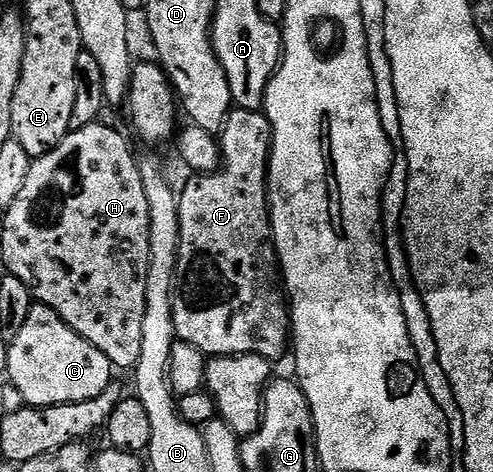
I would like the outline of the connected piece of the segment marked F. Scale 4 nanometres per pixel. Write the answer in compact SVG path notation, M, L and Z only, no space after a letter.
M233 109L219 135L221 144L221 164L211 174L190 177L185 187L180 187L179 204L179 256L173 281L173 315L178 339L187 344L195 344L206 356L236 356L254 354L266 360L286 357L291 346L291 311L283 289L283 275L277 260L277 246L273 242L273 221L269 219L269 153L273 147L273 126L269 117L261 110Z

